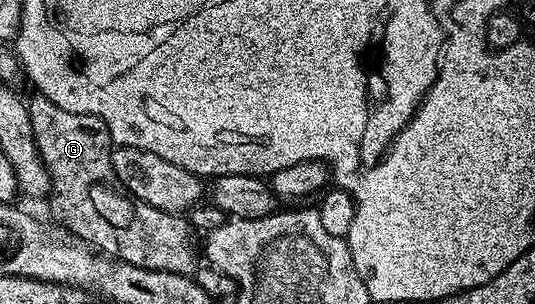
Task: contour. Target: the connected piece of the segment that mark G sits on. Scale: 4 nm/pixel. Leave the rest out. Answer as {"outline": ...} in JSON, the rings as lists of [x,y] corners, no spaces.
{"outline":[[[38,94],[35,97],[35,100],[31,99],[28,104],[32,118],[32,134],[40,158],[50,172],[52,195],[48,203],[58,219],[55,221],[79,240],[93,246],[99,253],[121,263],[185,276],[197,273],[200,267],[200,244],[199,241],[198,244],[194,241],[194,227],[185,215],[156,210],[130,195],[126,187],[118,183],[112,166],[112,141],[106,123],[84,112],[64,110],[44,95]]]}

